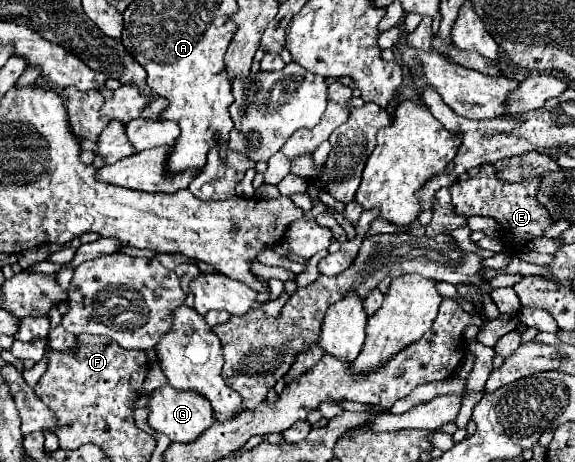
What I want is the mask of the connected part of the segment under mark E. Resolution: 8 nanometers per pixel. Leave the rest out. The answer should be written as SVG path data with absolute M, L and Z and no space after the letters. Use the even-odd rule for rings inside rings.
M481 164L479 174L461 182L455 182L451 192L451 206L453 212L459 216L489 216L495 218L501 226L501 242L509 252L515 252L521 248L521 244L539 238L545 234L545 230L555 224L555 218L551 212L539 204L537 192L541 188L541 178L531 178L523 182L503 182L497 178L497 172L493 164Z

